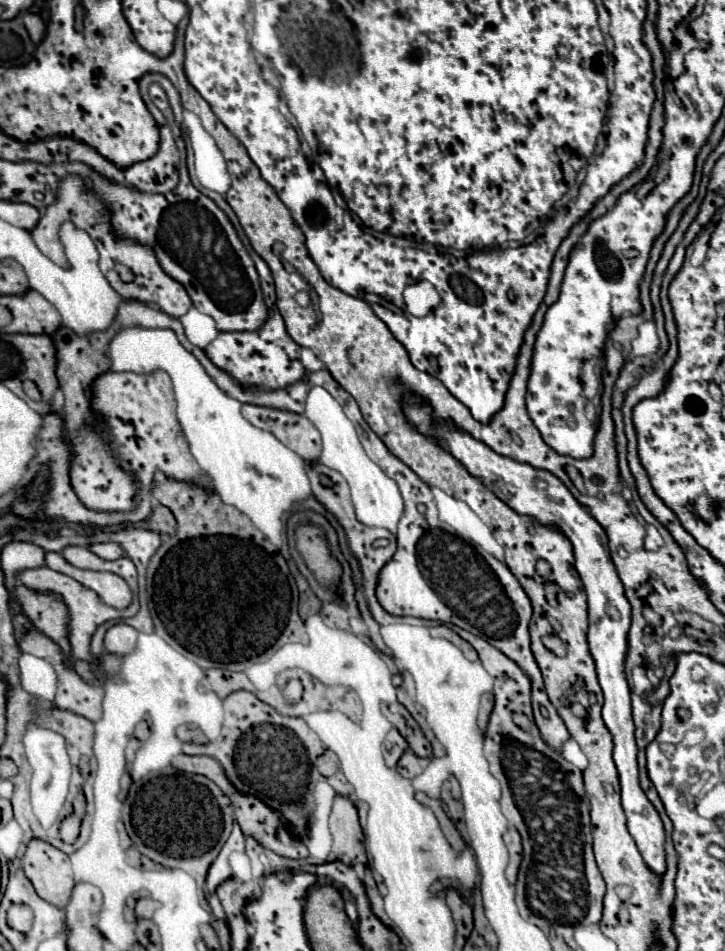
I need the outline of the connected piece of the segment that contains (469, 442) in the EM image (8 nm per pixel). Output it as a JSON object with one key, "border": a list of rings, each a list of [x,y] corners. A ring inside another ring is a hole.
{"border":[[[406,391],[402,393],[402,411],[406,421],[424,437],[436,439],[438,445],[442,445],[452,457],[456,457],[470,475],[478,477],[498,499],[502,499],[508,507],[512,507],[520,515],[534,517],[544,527],[556,527],[560,533],[564,533],[572,547],[576,557],[576,571],[582,579],[582,585],[588,595],[588,617],[590,617],[590,631],[588,631],[588,643],[590,653],[596,663],[598,681],[604,691],[604,707],[602,707],[602,719],[610,733],[614,735],[614,763],[618,767],[620,785],[622,785],[622,807],[628,817],[628,831],[634,837],[646,865],[662,877],[666,871],[664,861],[664,827],[662,821],[652,807],[652,803],[646,799],[644,791],[638,785],[638,765],[636,765],[636,741],[634,741],[634,723],[630,715],[630,687],[624,677],[624,657],[628,651],[628,629],[630,629],[630,603],[624,595],[624,585],[620,583],[620,577],[616,573],[616,567],[612,563],[610,547],[608,547],[608,535],[604,527],[590,515],[590,511],[576,501],[576,497],[564,487],[564,483],[552,475],[550,471],[536,469],[526,463],[518,463],[510,457],[498,455],[492,451],[486,443],[474,439],[466,431],[458,429],[452,421],[438,423],[434,419],[432,405],[426,403],[420,395]]]}

